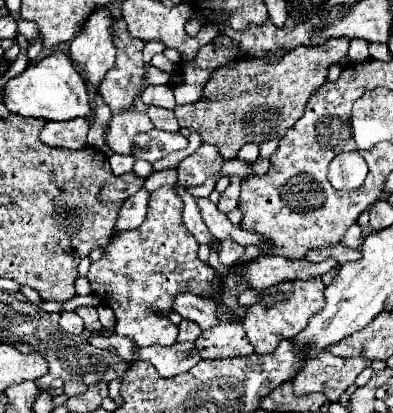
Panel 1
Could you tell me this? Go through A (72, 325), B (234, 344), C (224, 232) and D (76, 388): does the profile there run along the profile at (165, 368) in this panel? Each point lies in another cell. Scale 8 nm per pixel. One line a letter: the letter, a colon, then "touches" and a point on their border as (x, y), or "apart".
A: apart
B: touches (197, 351)
C: apart
D: apart

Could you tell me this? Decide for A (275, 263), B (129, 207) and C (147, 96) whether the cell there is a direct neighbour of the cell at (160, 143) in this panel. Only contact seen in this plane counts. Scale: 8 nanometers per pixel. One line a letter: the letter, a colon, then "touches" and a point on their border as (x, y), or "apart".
A: apart
B: apart
C: apart

